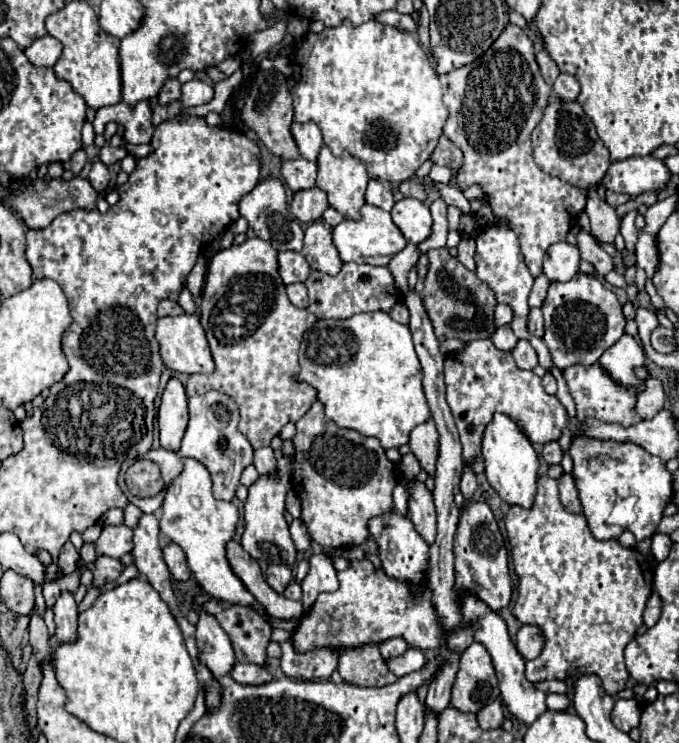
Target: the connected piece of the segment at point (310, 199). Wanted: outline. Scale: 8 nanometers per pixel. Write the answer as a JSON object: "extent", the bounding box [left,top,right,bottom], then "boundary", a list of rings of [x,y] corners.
{"extent":[290,188,328,222],"boundary":[[[308,188],[294,194],[294,200],[290,204],[290,212],[300,222],[316,222],[322,218],[322,212],[328,208],[326,194],[320,188]]]}

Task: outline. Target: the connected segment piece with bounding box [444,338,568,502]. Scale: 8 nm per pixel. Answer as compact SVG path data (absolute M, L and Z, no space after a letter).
M490 338L486 340L470 340L462 350L452 352L444 358L444 376L446 376L446 400L456 420L456 428L460 432L462 442L462 458L466 468L462 472L460 490L466 502L472 498L476 490L476 476L472 470L472 462L480 456L480 440L484 428L492 422L496 412L512 416L520 430L528 436L532 444L546 444L550 440L558 440L562 428L568 424L568 414L556 396L544 392L540 378L530 370L520 370L510 352L498 350Z

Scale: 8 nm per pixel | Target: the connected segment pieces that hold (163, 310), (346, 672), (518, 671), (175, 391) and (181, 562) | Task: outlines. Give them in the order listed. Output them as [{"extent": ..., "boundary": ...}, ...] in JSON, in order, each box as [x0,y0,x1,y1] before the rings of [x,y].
[{"extent":[158,300,184,316],"boundary":[[[162,300],[158,306],[158,316],[174,316],[174,314],[184,314],[180,304],[174,300]]]},{"extent":[338,644,398,686],"boundary":[[[377,644],[340,651],[338,672],[348,684],[356,686],[386,686],[398,680],[384,664]]]},{"extent":[462,594,546,724],"boundary":[[[468,594],[462,600],[462,616],[468,626],[472,624],[476,628],[476,636],[474,636],[476,642],[484,644],[492,656],[500,690],[502,690],[502,700],[506,702],[508,710],[524,724],[532,724],[546,710],[546,694],[524,678],[524,658],[518,654],[516,646],[512,644],[510,634],[506,630],[506,622],[496,612],[492,612],[482,600],[478,600],[474,594]]]},{"extent":[158,378,188,450],"boundary":[[[170,378],[162,394],[158,408],[158,430],[160,446],[166,450],[178,450],[188,424],[188,396],[178,378]]]},{"extent":[164,544,192,582],"boundary":[[[168,544],[168,546],[164,548],[164,562],[166,562],[170,574],[172,574],[176,580],[180,580],[180,582],[190,580],[192,572],[190,572],[190,568],[188,568],[188,564],[186,564],[186,556],[184,556],[184,552],[182,552],[176,544]]]}]

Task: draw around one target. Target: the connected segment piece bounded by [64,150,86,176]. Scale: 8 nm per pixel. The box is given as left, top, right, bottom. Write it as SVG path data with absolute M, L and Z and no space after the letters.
M78 150L78 152L70 158L70 162L64 164L64 168L70 170L70 172L74 172L74 176L78 176L80 170L84 168L84 164L86 164L86 152L84 152L84 150Z

